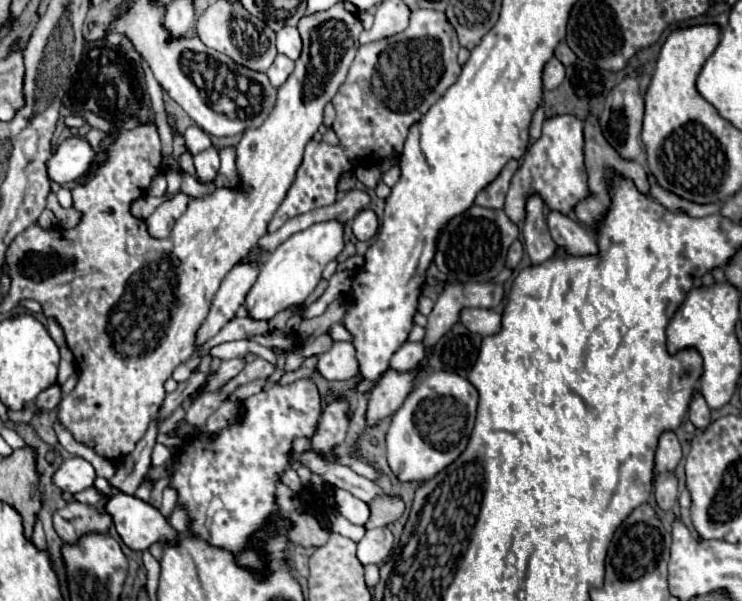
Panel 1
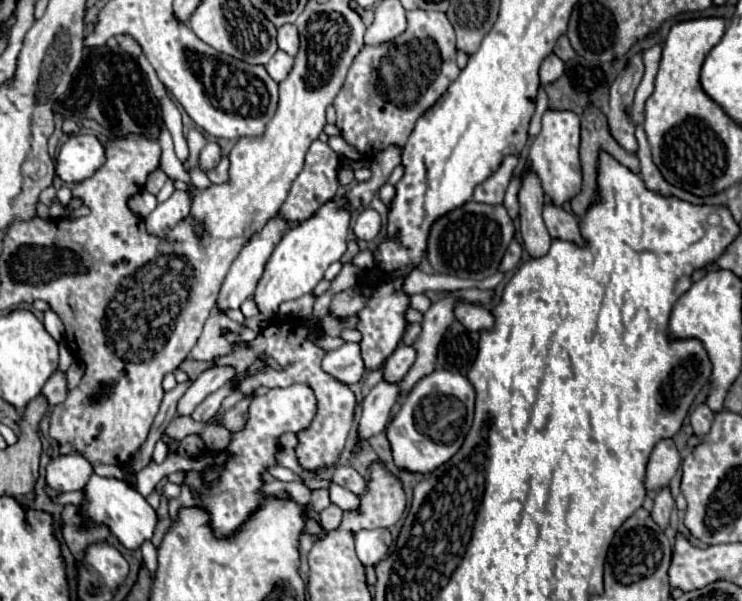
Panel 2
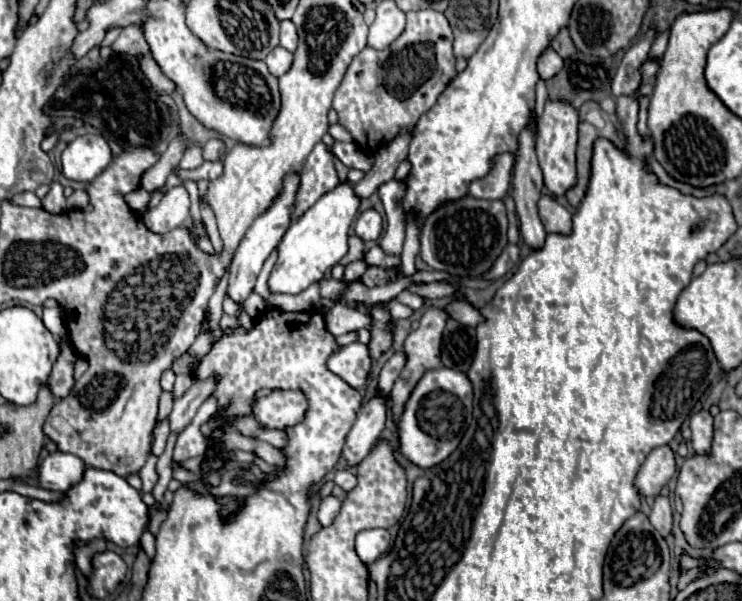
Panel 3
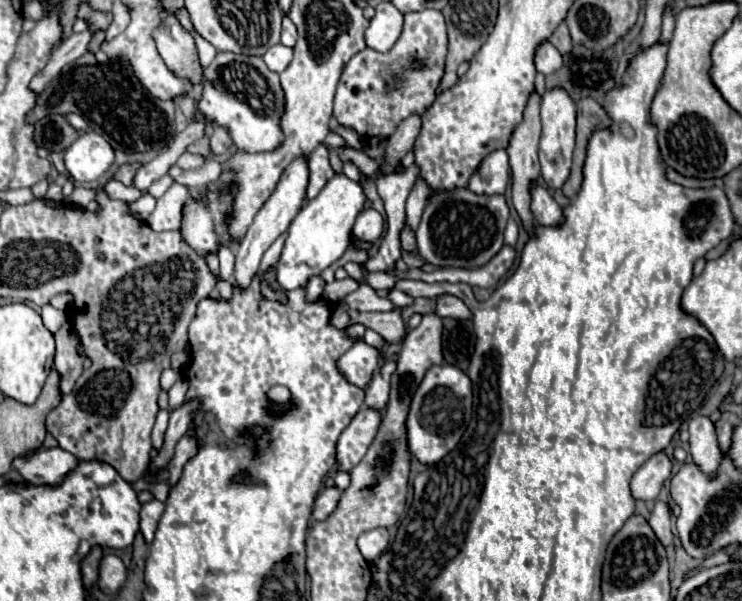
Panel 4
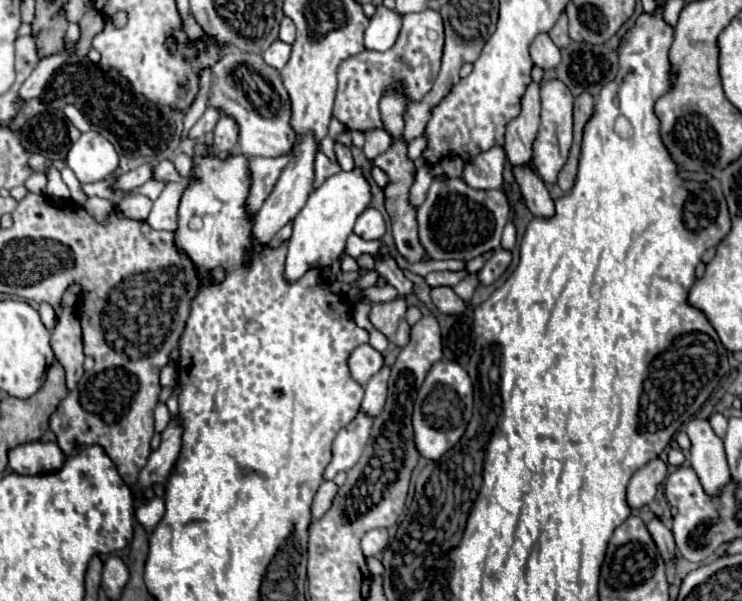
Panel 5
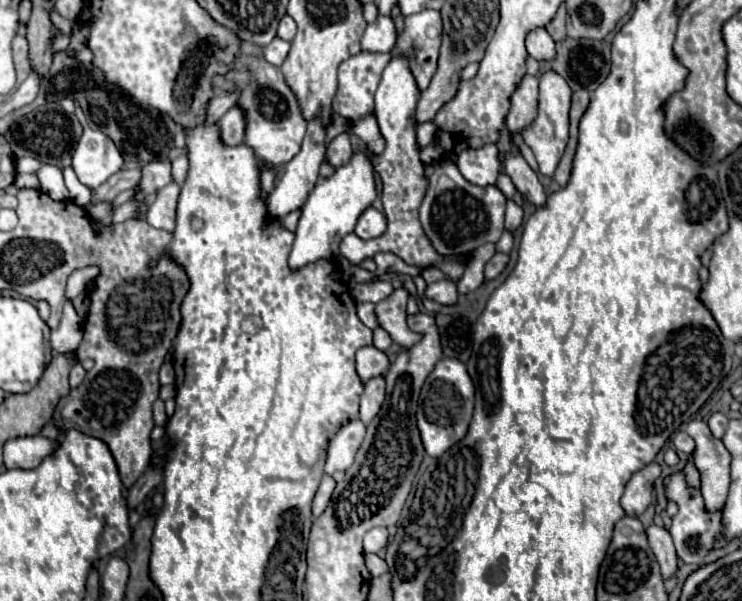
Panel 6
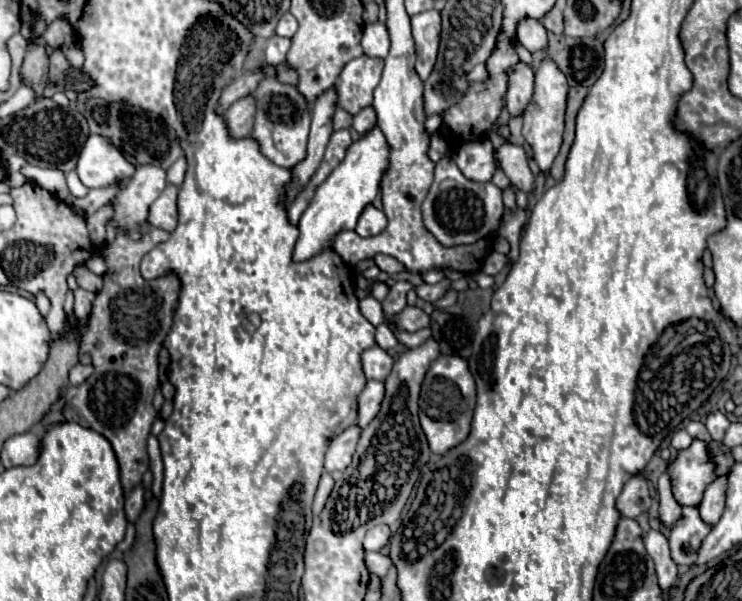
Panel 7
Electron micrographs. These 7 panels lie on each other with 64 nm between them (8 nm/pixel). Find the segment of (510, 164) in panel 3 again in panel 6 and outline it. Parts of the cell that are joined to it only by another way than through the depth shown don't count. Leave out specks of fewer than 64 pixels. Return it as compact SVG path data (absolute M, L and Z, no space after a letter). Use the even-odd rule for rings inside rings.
M488 144L478 150L462 150L458 154L456 162L460 174L476 186L494 186L500 170L502 170L502 160L496 144Z

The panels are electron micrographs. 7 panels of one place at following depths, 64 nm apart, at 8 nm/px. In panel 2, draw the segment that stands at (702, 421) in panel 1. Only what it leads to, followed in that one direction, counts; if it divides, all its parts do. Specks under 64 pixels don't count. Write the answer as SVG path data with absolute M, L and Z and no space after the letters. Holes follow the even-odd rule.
M698 404L690 412L690 424L694 428L694 434L698 434L698 436L704 436L708 432L712 420L714 420L714 414L712 414L712 410L706 404Z

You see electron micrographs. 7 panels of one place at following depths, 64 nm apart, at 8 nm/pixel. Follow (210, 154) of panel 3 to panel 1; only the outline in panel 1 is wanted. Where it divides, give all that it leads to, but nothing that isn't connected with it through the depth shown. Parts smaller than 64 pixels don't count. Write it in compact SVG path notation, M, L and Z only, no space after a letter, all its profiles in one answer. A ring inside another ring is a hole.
M212 146L200 154L194 156L194 168L196 168L196 176L198 176L198 182L202 184L210 184L214 178L216 178L216 172L218 172L218 150Z

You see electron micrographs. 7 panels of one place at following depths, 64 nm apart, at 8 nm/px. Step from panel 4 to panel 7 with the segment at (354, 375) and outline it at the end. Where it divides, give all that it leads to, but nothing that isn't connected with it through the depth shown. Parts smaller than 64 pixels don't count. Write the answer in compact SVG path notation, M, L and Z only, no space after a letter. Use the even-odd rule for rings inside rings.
M372 346L368 350L362 352L360 356L362 360L362 370L364 376L370 380L384 380L388 376L388 372L392 370L392 358L380 348L380 346Z

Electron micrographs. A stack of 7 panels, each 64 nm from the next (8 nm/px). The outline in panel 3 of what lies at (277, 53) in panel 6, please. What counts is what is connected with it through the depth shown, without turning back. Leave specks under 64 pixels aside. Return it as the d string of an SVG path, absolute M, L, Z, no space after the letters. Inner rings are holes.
M276 46L276 48L268 54L268 58L266 58L264 62L266 62L270 74L276 76L276 78L280 78L280 76L284 76L284 74L290 70L290 66L292 66L292 52Z

